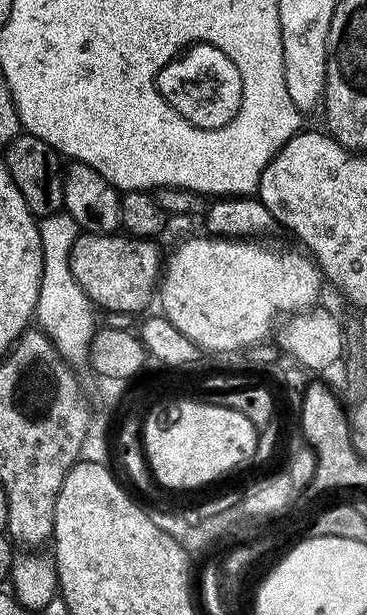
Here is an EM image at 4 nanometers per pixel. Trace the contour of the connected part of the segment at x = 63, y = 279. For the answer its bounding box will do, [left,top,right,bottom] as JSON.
[36,212,99,363]

